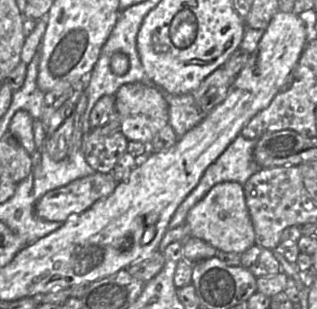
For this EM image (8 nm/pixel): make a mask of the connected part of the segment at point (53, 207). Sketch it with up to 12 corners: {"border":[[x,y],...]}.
{"border":[[95,172],[44,194],[46,221],[65,223],[111,194],[111,173]]}

